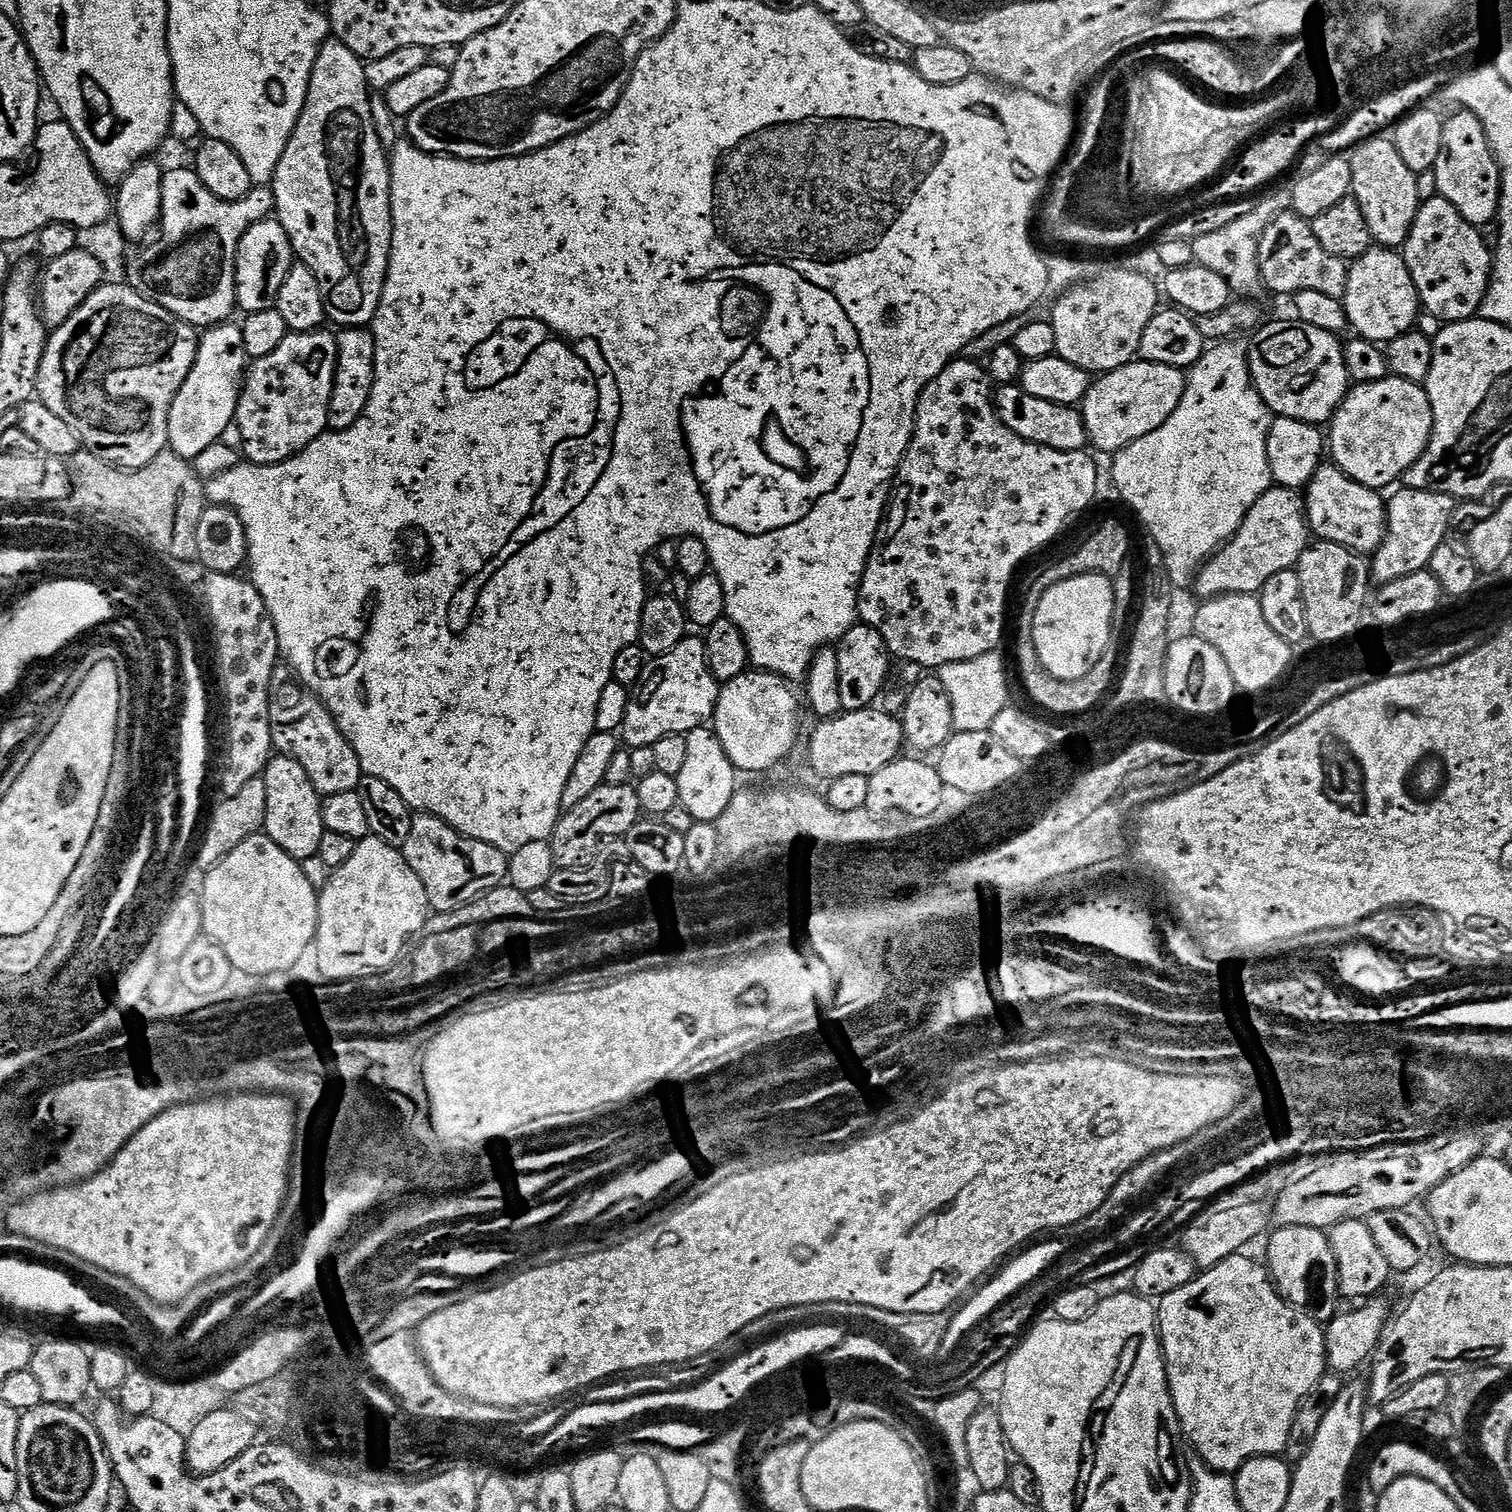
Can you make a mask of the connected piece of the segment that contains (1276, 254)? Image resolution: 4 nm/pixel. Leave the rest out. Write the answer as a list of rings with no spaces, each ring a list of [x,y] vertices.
[[[1291,210],[1275,216],[1266,226],[1258,246],[1258,266],[1263,287],[1280,296],[1291,297],[1302,290],[1319,290],[1330,298],[1343,300],[1346,294],[1349,265],[1334,258],[1314,235],[1311,223]]]

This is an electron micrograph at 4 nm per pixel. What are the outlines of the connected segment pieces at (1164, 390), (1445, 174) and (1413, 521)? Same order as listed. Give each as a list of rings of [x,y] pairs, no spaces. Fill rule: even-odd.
[[[1139,358],[1118,370],[1097,375],[1082,401],[1089,445],[1100,452],[1115,454],[1130,446],[1130,442],[1146,438],[1150,430],[1158,430],[1158,426],[1178,410],[1178,402],[1182,402],[1187,385],[1185,369]]]
[[[1456,110],[1445,119],[1442,130],[1442,154],[1434,169],[1438,178],[1438,193],[1445,196],[1466,218],[1466,222],[1485,226],[1497,219],[1500,211],[1500,167],[1492,153],[1482,122],[1472,112]]]
[[[1401,487],[1399,491],[1393,491],[1392,500],[1390,496],[1387,501],[1388,532],[1382,546],[1370,560],[1371,579],[1380,586],[1428,568],[1430,558],[1434,558],[1434,550],[1438,550],[1438,546],[1445,543],[1447,536],[1444,535],[1450,532],[1452,516],[1458,507],[1458,501],[1453,496],[1441,492],[1406,487]]]

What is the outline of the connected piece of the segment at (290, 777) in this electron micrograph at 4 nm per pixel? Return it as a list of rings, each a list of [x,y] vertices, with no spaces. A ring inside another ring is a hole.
[[[273,755],[264,767],[262,779],[266,786],[266,814],[264,815],[263,831],[286,854],[303,861],[316,855],[322,842],[324,823],[320,809],[322,797],[314,790],[306,770],[294,758]]]

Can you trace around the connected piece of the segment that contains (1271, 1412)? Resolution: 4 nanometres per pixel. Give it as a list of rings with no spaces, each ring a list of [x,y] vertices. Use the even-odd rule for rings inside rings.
[[[1237,1254],[1218,1262],[1218,1266],[1205,1268],[1186,1286],[1174,1290],[1170,1294],[1159,1297],[1158,1327],[1160,1330],[1160,1345],[1164,1348],[1164,1365],[1168,1368],[1168,1385],[1174,1398],[1174,1410],[1180,1419],[1180,1430],[1183,1439],[1190,1445],[1191,1451],[1201,1456],[1204,1463],[1213,1472],[1234,1474],[1251,1456],[1280,1456],[1287,1449],[1292,1423],[1300,1404],[1314,1390],[1318,1378],[1322,1378],[1328,1363],[1328,1351],[1324,1341],[1325,1329],[1321,1321],[1306,1314],[1301,1308],[1289,1304],[1276,1290],[1272,1277],[1263,1263],[1255,1264],[1248,1254]]]

